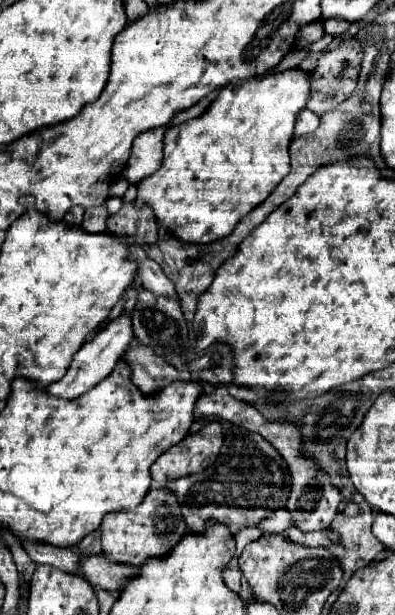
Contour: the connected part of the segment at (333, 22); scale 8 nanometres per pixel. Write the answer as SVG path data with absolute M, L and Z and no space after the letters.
M329 17L329 19L325 19L325 23L323 23L325 31L331 33L331 35L343 35L343 33L349 29L349 25L351 25L351 23L347 23L347 19L343 19L343 17Z

